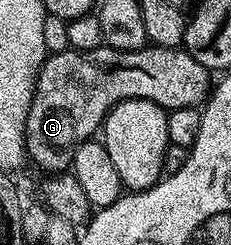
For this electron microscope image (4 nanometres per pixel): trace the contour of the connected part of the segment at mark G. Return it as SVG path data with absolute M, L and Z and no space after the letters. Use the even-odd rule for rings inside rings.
M101 46L91 48L88 52L54 52L41 64L24 127L24 147L27 159L31 163L33 160L44 174L67 173L76 145L83 140L93 139L109 110L124 100L149 100L165 110L195 108L207 101L210 95L210 73L191 54L185 52L183 47L141 46L135 50L120 48Z

